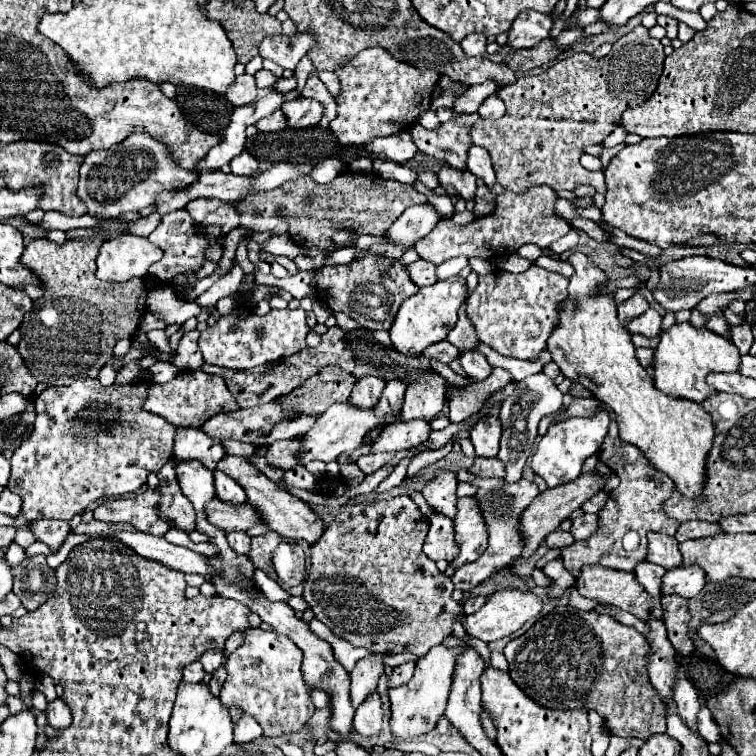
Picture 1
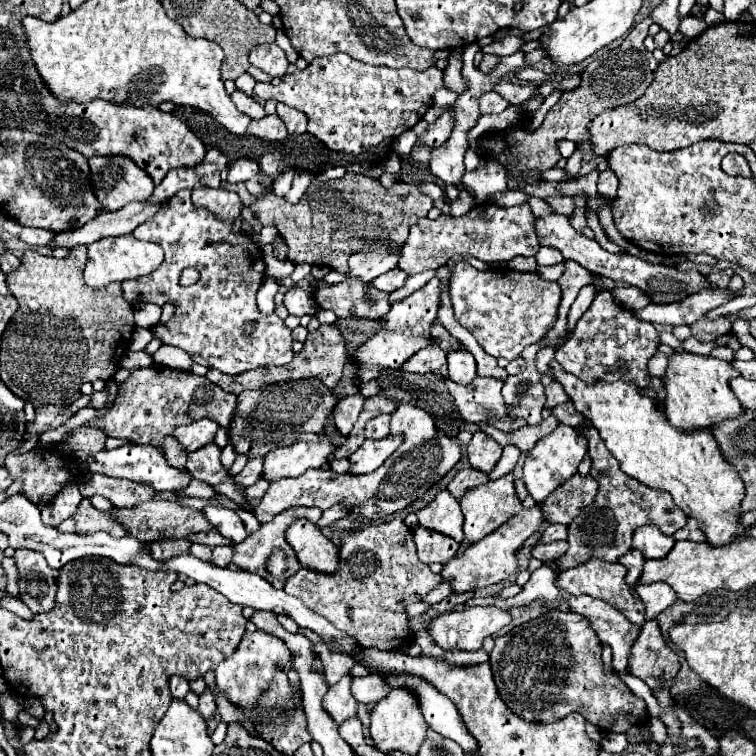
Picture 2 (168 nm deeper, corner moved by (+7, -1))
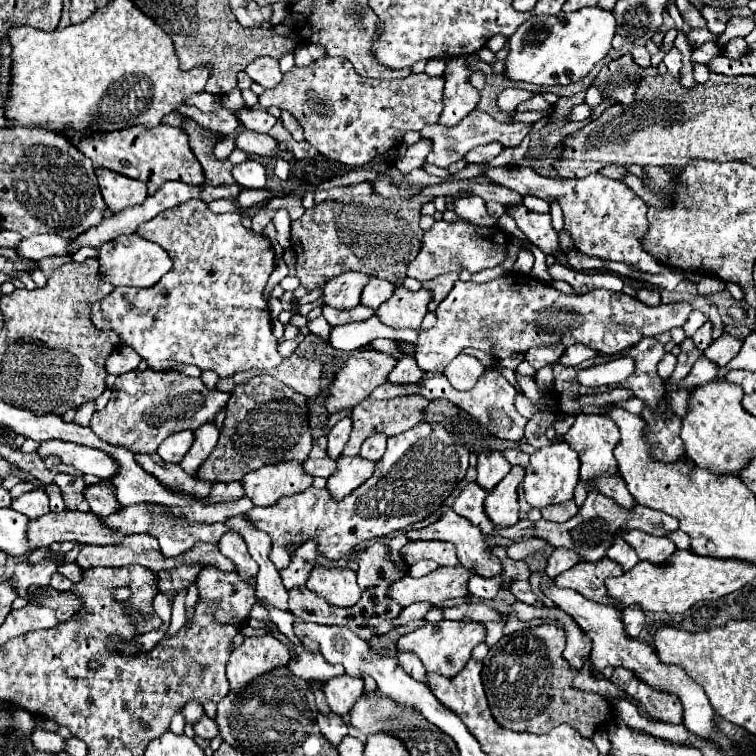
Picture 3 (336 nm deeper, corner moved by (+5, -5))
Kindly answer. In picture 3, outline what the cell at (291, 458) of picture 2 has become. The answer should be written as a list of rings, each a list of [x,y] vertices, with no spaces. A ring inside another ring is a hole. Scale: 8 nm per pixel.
[[[278,463],[244,475],[240,483],[244,497],[256,507],[270,507],[282,497],[306,491],[312,481],[312,475],[302,475],[302,463]]]

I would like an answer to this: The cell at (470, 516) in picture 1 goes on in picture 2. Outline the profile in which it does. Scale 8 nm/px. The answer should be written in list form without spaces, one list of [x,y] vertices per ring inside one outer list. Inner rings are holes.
[[[504,475],[504,479],[488,481],[486,485],[478,485],[474,489],[468,489],[460,497],[460,507],[464,515],[464,541],[478,543],[478,539],[486,537],[494,529],[498,529],[502,523],[506,523],[510,517],[522,511],[522,501],[518,499],[512,483],[512,475]]]

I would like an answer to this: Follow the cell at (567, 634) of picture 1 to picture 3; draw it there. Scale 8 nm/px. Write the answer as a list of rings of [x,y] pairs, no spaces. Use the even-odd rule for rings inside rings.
[[[546,623],[506,635],[490,647],[484,657],[482,683],[492,717],[500,727],[526,733],[548,733],[556,725],[568,723],[582,737],[592,739],[596,729],[610,723],[608,715],[611,720],[614,711],[606,707],[610,704],[604,697],[572,689],[576,671],[562,659],[564,645],[564,629],[554,623]]]

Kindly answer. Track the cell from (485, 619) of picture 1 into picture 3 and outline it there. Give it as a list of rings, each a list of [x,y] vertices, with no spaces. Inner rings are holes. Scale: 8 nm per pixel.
[[[444,619],[444,621],[428,623],[412,633],[402,635],[396,641],[396,651],[398,651],[398,655],[406,653],[406,651],[414,653],[422,661],[426,673],[440,673],[444,677],[456,677],[468,663],[472,649],[486,639],[484,633],[486,633],[484,627],[476,621],[468,621],[468,619],[466,621],[446,621]]]

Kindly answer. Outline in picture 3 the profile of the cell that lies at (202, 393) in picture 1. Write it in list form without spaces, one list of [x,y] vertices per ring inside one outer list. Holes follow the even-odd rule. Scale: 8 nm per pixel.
[[[130,371],[116,379],[108,405],[92,415],[90,429],[94,425],[94,433],[100,439],[104,439],[106,443],[124,445],[132,453],[156,453],[158,443],[162,443],[168,435],[184,429],[194,431],[200,425],[214,421],[216,413],[226,405],[228,397],[228,393],[210,391],[200,379],[186,377],[178,371]]]

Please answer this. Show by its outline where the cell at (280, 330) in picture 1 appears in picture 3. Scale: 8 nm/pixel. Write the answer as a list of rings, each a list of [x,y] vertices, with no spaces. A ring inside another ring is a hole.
[[[192,199],[190,203],[182,203],[176,209],[164,211],[162,215],[156,215],[154,219],[142,223],[136,233],[140,237],[148,239],[148,241],[158,243],[162,249],[166,249],[166,253],[174,261],[174,267],[154,287],[148,287],[148,289],[114,287],[114,291],[106,299],[100,299],[100,301],[92,303],[90,305],[90,321],[98,331],[114,331],[124,345],[132,347],[148,363],[148,369],[158,371],[158,373],[160,371],[172,371],[178,365],[196,365],[202,371],[216,371],[220,377],[228,377],[228,375],[234,375],[234,373],[240,373],[240,371],[248,371],[248,369],[264,369],[264,371],[268,371],[268,369],[274,369],[274,367],[278,367],[282,363],[282,359],[280,359],[280,355],[276,351],[276,337],[272,333],[270,313],[268,313],[268,309],[262,309],[262,293],[264,293],[264,289],[268,285],[268,277],[274,271],[274,247],[264,235],[258,235],[252,229],[246,229],[240,223],[240,215],[238,213],[216,215],[206,207],[206,203],[202,203],[198,199]]]

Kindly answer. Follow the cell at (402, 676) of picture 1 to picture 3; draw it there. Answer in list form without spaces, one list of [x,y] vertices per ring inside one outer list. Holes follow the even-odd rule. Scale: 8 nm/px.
[[[350,675],[332,677],[324,683],[324,695],[328,701],[328,707],[336,715],[346,715],[348,709],[358,701],[358,697],[364,691],[364,681]]]

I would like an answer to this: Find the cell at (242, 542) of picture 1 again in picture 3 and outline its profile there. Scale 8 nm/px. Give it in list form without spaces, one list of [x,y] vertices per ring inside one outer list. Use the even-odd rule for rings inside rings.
[[[204,567],[196,581],[198,597],[204,601],[218,601],[214,619],[222,625],[242,625],[254,607],[254,589],[248,583],[238,583],[234,573],[222,573],[214,567]]]

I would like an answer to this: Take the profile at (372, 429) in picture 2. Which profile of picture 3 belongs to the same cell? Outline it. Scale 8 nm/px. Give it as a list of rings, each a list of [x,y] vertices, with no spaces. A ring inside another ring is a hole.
[[[372,435],[370,439],[366,439],[366,443],[360,449],[360,457],[368,459],[368,461],[380,461],[386,449],[386,435]]]

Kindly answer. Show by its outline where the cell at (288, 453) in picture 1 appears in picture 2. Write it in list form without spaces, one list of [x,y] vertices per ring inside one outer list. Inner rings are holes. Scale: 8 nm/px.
[[[264,457],[250,459],[250,461],[246,463],[246,467],[242,469],[242,473],[236,475],[236,483],[240,483],[242,487],[254,485],[254,483],[262,477],[262,465],[264,465]]]

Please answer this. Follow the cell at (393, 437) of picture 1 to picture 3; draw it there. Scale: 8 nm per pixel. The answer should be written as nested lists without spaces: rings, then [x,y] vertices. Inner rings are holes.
[[[340,457],[336,461],[336,471],[328,477],[326,489],[334,501],[350,495],[358,485],[362,485],[374,471],[374,463],[356,457]]]

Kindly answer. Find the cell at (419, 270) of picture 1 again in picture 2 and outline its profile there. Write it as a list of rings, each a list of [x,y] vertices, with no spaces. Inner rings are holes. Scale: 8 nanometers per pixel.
[[[396,267],[396,269],[392,269],[392,271],[388,271],[388,273],[380,275],[380,277],[376,277],[372,281],[372,285],[376,285],[376,289],[380,289],[380,291],[392,293],[392,291],[400,289],[406,283],[406,279],[408,279],[408,273]]]

